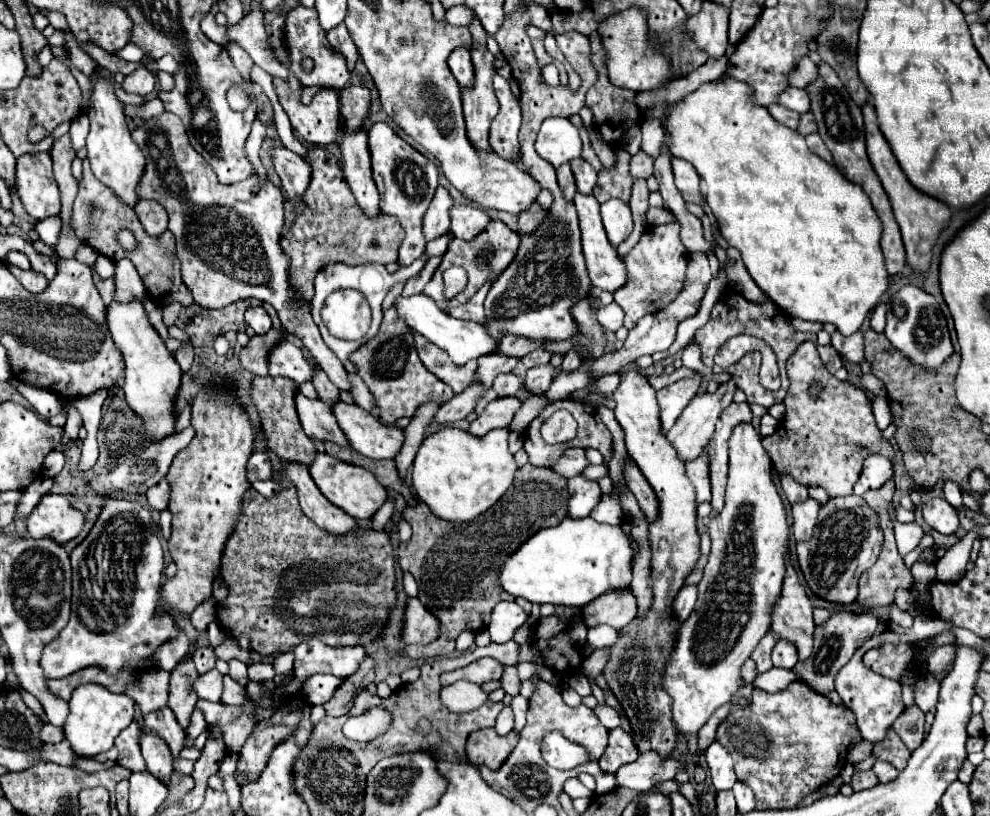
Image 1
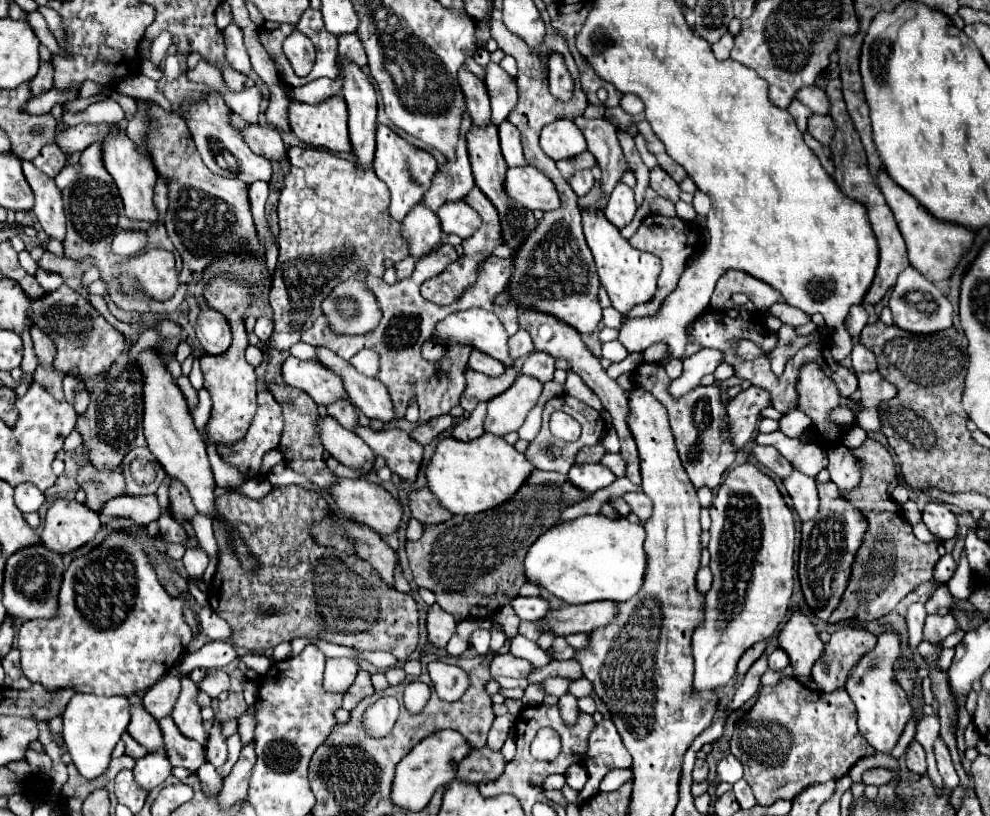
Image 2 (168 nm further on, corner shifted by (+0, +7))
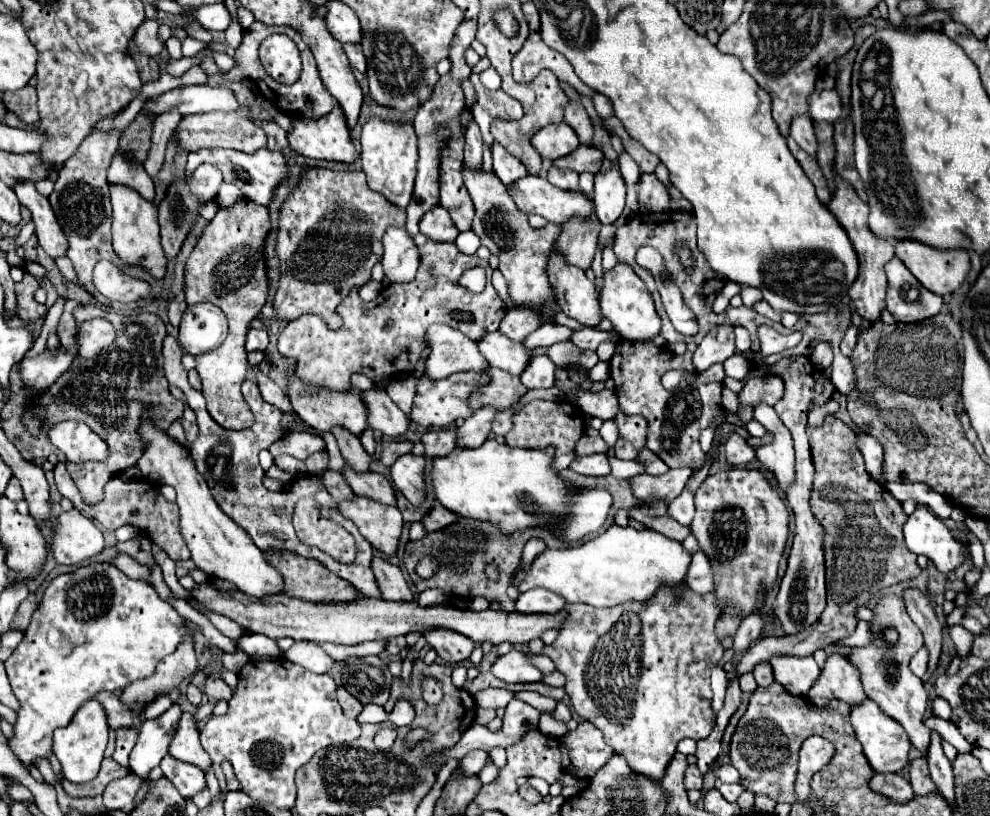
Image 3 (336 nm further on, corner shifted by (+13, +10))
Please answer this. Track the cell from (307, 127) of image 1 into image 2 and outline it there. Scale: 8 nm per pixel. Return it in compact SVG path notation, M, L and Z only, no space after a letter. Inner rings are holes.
M341 95L325 99L319 107L289 99L289 123L307 145L333 153L351 151L347 135L347 105Z

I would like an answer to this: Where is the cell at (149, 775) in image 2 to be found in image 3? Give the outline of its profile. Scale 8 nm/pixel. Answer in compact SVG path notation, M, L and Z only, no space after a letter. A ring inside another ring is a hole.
M174 704L168 712L154 720L144 720L140 728L138 742L130 754L132 772L140 778L146 778L152 768L160 764L160 760L168 754L168 742L172 742L172 734L180 722L180 708Z

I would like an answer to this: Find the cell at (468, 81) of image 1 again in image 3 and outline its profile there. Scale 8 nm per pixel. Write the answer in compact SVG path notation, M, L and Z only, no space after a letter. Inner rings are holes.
M472 120L466 130L466 146L464 146L464 166L470 170L480 170L482 166L482 136L480 128Z

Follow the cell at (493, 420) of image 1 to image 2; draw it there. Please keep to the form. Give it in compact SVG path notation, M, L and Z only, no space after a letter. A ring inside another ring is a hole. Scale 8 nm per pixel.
M483 401L481 405L477 405L477 409L475 409L467 419L463 419L461 423L455 425L455 429L453 429L453 437L461 439L461 441L471 441L471 439L481 437L481 435L485 433L485 431L483 431L485 409L487 409L487 403L485 403L485 401Z

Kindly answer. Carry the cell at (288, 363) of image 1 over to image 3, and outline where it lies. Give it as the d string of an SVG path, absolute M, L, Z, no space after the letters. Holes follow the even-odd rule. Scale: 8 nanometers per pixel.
M296 374L288 376L288 396L296 410L296 414L320 432L332 432L332 426L344 426L350 434L360 436L368 428L368 410L364 410L364 402L358 394L344 394L344 392L328 392L328 390L314 390L306 386Z

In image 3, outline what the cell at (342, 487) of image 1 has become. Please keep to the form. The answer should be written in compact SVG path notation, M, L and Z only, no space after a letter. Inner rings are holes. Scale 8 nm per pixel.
M356 496L350 502L340 502L340 512L358 526L360 534L372 544L372 548L380 550L384 556L396 556L404 526L396 506L384 506L370 498Z

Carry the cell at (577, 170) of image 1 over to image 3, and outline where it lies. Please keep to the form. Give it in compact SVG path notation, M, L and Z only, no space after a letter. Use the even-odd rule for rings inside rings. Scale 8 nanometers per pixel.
M552 166L548 170L548 182L558 186L558 188L564 188L564 190L578 190L578 174L572 172L572 170L560 170L556 166Z

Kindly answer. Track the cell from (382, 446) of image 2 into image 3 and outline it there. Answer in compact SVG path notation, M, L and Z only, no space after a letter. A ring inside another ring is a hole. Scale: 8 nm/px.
M404 454L394 462L392 484L406 496L412 506L420 506L426 500L426 480L424 480L424 456Z

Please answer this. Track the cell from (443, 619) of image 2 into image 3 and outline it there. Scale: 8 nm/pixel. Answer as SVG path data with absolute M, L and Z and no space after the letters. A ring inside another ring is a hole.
M432 630L424 634L428 644L436 650L436 654L446 662L446 664L460 664L470 658L474 650L474 642L470 638L464 638L462 634L448 632L448 630Z

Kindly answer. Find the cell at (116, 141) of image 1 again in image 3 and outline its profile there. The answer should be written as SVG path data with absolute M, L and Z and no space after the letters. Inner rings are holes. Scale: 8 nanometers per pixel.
M110 186L114 222L112 222L112 244L118 258L128 266L142 266L150 272L152 278L162 280L166 274L166 256L160 246L160 226L158 226L158 210L154 204L148 204L136 190L130 186Z

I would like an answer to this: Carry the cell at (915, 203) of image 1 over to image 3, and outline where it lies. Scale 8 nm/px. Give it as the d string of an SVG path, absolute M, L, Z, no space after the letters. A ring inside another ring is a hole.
M898 240L896 256L906 264L906 268L920 280L924 288L938 296L954 294L966 280L970 272L970 256L966 250L936 250L916 240Z

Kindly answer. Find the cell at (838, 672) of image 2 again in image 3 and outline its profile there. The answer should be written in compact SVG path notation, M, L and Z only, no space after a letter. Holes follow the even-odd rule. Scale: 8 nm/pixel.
M832 654L826 660L826 666L808 694L810 702L818 708L828 706L830 700L844 700L850 706L864 702L866 694L860 684L860 672L840 654Z

